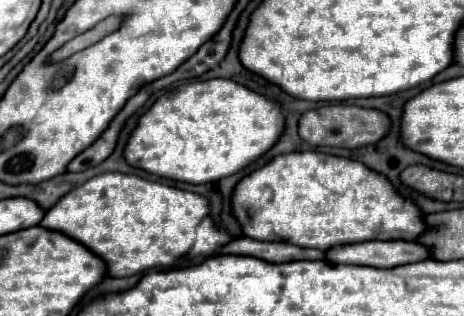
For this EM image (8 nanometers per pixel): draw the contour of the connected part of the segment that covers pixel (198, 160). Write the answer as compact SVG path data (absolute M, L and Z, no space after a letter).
M214 78L214 80L202 80L202 82L190 82L182 84L166 94L162 94L152 108L142 114L136 130L132 132L128 146L124 150L126 162L136 168L144 168L150 174L178 180L178 182L190 182L190 184L204 184L204 182L216 182L220 178L232 176L246 166L250 166L254 160L264 156L282 136L286 128L286 116L282 114L282 106L234 80Z

